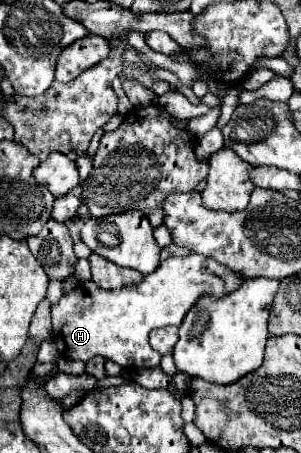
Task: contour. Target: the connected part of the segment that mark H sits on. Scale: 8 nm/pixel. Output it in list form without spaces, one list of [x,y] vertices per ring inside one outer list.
[[[189,254],[189,256],[171,256],[163,260],[163,264],[157,266],[155,272],[143,276],[141,282],[115,288],[115,290],[103,290],[95,282],[85,280],[79,282],[71,292],[63,294],[61,300],[51,308],[51,322],[53,322],[53,342],[57,344],[57,350],[63,358],[69,360],[81,360],[87,362],[93,356],[105,356],[119,366],[127,370],[137,370],[137,368],[155,368],[161,360],[161,356],[149,346],[149,332],[153,328],[163,328],[169,324],[181,324],[185,312],[197,302],[201,294],[211,294],[211,296],[223,296],[229,294],[241,284],[241,276],[233,274],[227,266],[221,266],[219,262],[213,262],[213,258],[205,258],[201,254]]]

